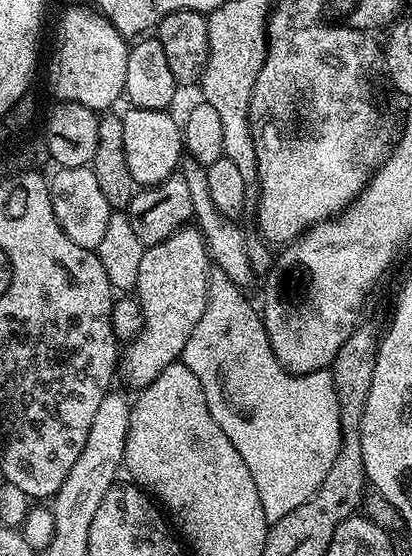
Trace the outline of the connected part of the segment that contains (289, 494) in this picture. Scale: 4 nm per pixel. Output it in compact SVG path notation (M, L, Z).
M212 265L208 278L209 296L205 313L186 340L181 360L189 372L201 380L205 404L209 404L209 412L213 412L217 428L221 428L221 432L229 436L233 448L241 452L241 460L245 460L245 468L249 468L249 476L253 476L253 484L257 484L261 508L268 523L272 524L313 497L337 459L342 432L334 378L330 369L308 374L287 371L273 352L260 311L251 308L243 294L245 292L217 265Z

